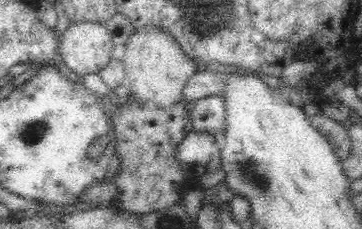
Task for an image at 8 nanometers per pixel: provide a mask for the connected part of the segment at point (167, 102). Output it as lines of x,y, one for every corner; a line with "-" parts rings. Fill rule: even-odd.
144,26
140,30
136,28
133,34
129,36
124,48
124,55
121,61
125,66
125,84
133,96
137,96
144,102
151,102
151,104
155,104
160,108
168,108
168,106
176,104
178,100
183,100
182,90
184,90
184,84
198,70
225,73
226,75
250,73
256,75
256,72
248,71
246,68
234,65
222,66
219,62
210,62
208,66
201,66
202,62
192,60
186,55
172,36
153,26
152,28

